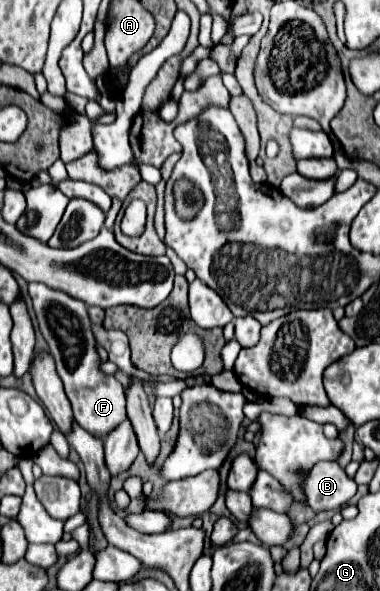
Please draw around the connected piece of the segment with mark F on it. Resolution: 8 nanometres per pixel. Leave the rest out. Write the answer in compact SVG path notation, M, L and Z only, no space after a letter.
M37 282L29 284L29 294L33 300L41 334L49 344L51 356L55 358L57 374L73 406L75 422L83 430L93 434L95 438L103 438L107 432L117 428L127 418L125 394L123 394L121 384L113 376L107 376L99 370L99 356L95 352L95 336L91 332L91 322L89 322L85 304L77 298L67 296L61 290L53 290Z

